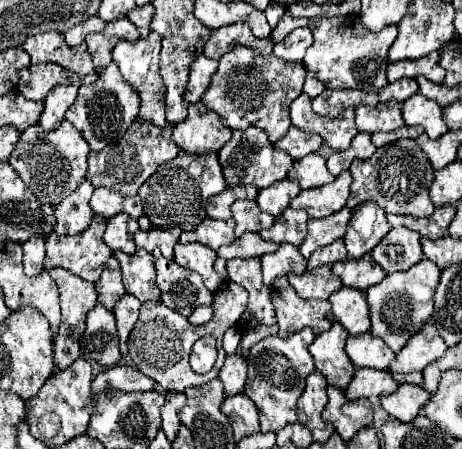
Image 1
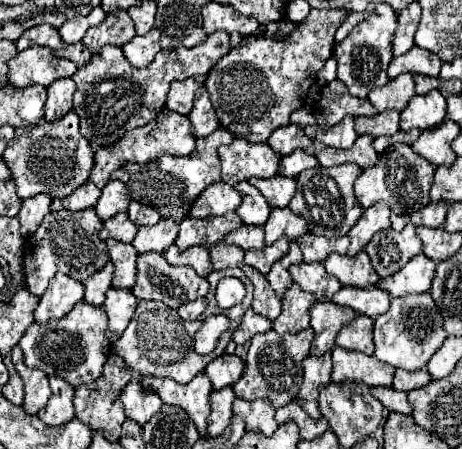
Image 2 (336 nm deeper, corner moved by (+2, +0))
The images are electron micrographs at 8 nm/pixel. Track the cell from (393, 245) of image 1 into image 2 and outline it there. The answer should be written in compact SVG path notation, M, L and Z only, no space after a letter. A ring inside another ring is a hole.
M406 225L402 231L388 227L378 231L364 247L380 279L400 271L414 255L420 253L422 241L416 237L414 229L414 225Z

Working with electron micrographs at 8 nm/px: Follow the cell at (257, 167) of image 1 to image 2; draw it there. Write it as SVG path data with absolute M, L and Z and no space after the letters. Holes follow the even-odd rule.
M234 137L230 145L218 147L218 157L222 163L222 181L238 185L250 177L274 177L282 155L270 149L268 143L252 143L242 137Z

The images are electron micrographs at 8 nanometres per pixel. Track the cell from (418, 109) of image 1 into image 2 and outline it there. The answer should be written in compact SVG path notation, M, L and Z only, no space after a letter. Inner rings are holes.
M440 89L426 95L414 95L406 109L400 113L400 129L432 129L446 119L446 97Z

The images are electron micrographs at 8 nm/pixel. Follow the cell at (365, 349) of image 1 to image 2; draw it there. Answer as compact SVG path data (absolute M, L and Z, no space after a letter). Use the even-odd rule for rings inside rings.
M358 315L342 333L336 337L336 345L350 349L350 351L362 351L366 355L374 355L374 341L372 341L372 319L366 315Z

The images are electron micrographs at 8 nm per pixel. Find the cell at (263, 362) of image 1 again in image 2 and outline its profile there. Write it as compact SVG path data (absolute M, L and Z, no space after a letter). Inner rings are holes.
M274 329L254 335L246 357L246 373L240 377L238 383L234 383L236 397L244 397L250 401L266 397L272 401L276 409L296 399L298 389L302 385L302 361L310 353L312 339L314 339L312 329L304 329L296 335L278 335Z

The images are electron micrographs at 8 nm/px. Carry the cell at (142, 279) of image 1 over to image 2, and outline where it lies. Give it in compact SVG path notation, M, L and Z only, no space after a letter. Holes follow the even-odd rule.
M108 239L106 245L108 245L110 261L116 267L114 279L112 279L112 287L130 289L130 285L134 285L134 279L136 279L136 257L138 257L138 251L130 243L114 241L114 239Z

